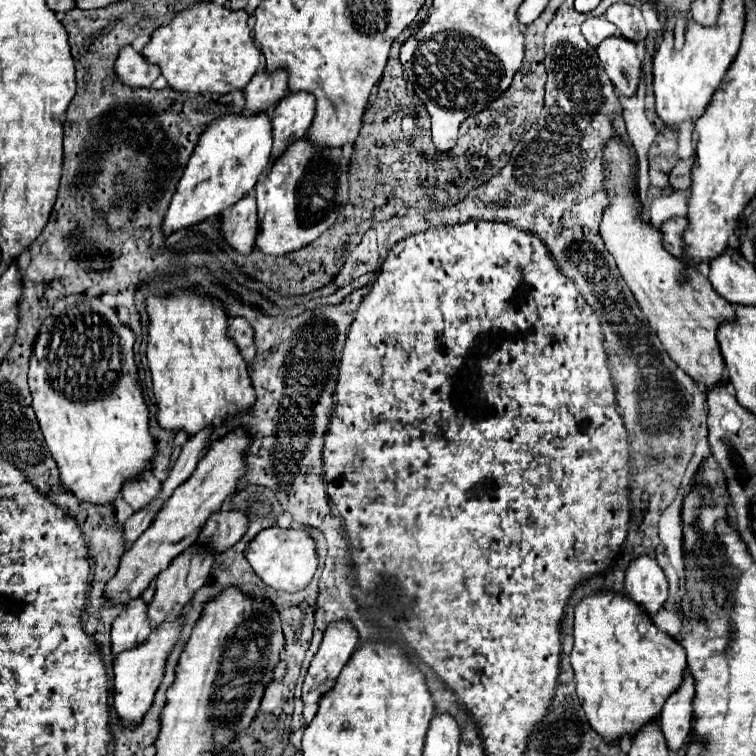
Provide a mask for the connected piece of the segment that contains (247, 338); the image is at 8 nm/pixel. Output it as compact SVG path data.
M230 318L228 320L228 336L236 342L238 350L244 350L252 344L252 326L244 322L244 318Z

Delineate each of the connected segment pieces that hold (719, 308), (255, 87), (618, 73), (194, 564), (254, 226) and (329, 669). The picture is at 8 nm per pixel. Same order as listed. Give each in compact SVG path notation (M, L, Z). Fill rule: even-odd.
M620 138L608 142L608 148L604 150L604 160L608 174L606 186L612 204L604 210L600 234L608 252L614 256L618 270L622 272L638 306L642 308L650 326L656 330L670 358L704 388L712 388L724 382L724 358L720 354L716 330L724 322L736 320L734 306L726 302L718 292L714 292L710 280L704 278L700 272L688 268L688 280L682 282L682 274L686 270L682 260L664 250L662 232L656 230L652 224L644 224L640 212L636 210L636 198L632 188L634 184L630 176L632 160L626 144Z
M264 70L262 74L256 74L244 88L246 114L268 112L286 96L286 92L288 92L288 74L284 70L276 70L274 74L268 74Z
M614 36L598 46L598 58L614 88L622 96L632 98L642 80L642 62L636 54L636 46L626 38Z
M194 546L184 550L166 570L162 570L160 576L156 578L156 594L148 608L150 622L164 622L164 620L172 620L174 616L180 616L180 612L184 610L184 604L192 598L192 594L198 588L204 586L212 564L214 564L214 552L208 552L208 548Z
M252 194L244 196L240 202L236 202L222 214L220 224L220 234L230 248L234 248L240 254L252 252L258 232L256 198Z
M338 620L328 626L322 646L312 658L308 668L304 686L302 686L302 702L318 704L328 688L334 688L336 678L342 668L350 660L358 646L358 632L348 620Z

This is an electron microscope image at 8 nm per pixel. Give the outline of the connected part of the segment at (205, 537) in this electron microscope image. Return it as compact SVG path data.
M220 510L212 514L200 532L198 544L208 544L216 554L232 548L248 530L248 514L240 510Z

